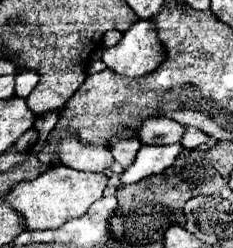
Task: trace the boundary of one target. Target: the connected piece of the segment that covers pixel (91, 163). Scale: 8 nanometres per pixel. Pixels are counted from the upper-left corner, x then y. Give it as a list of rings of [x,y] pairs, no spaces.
[[[62,138],[62,142],[58,142],[58,154],[54,154],[54,158],[58,158],[58,162],[64,166],[88,172],[106,172],[114,162],[108,148],[86,146],[78,142],[78,138]]]

